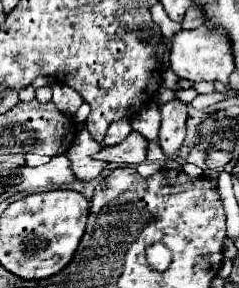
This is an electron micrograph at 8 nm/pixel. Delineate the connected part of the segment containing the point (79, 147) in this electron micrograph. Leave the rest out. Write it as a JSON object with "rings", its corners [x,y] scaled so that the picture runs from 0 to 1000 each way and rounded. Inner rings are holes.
{"rings":[[[360,444],[326,455],[310,497],[272,535],[297,556],[305,597],[331,625],[389,625],[389,618],[423,611],[423,597],[448,583],[439,563],[389,556],[381,545],[423,514],[423,500],[381,476]]]}

